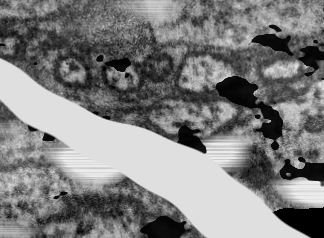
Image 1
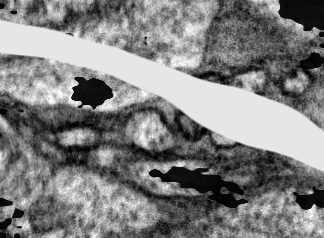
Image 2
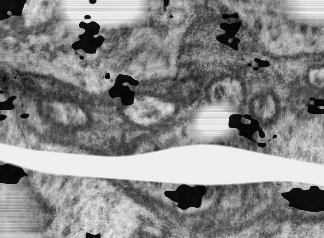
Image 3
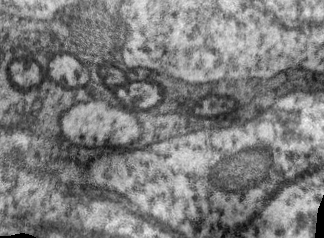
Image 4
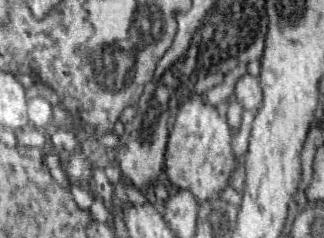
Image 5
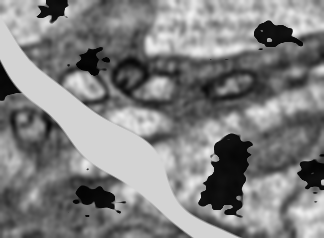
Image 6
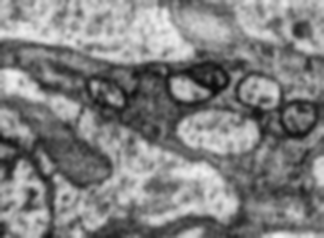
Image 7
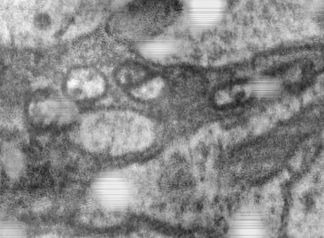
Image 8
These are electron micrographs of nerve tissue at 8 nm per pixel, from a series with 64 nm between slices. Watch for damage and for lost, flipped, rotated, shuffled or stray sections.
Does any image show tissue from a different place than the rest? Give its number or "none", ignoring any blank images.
5

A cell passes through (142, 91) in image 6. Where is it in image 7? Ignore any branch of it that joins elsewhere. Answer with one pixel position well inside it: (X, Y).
(183, 88)

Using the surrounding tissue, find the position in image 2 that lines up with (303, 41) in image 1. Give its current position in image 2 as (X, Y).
(48, 114)

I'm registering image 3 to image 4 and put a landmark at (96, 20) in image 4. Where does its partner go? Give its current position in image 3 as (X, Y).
(206, 32)

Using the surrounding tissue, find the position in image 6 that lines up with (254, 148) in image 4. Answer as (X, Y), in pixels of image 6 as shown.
(298, 122)

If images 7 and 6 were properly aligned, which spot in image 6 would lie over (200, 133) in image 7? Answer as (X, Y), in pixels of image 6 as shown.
(142, 124)

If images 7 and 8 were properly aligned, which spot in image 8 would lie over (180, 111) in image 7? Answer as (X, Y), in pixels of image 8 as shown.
(160, 112)

